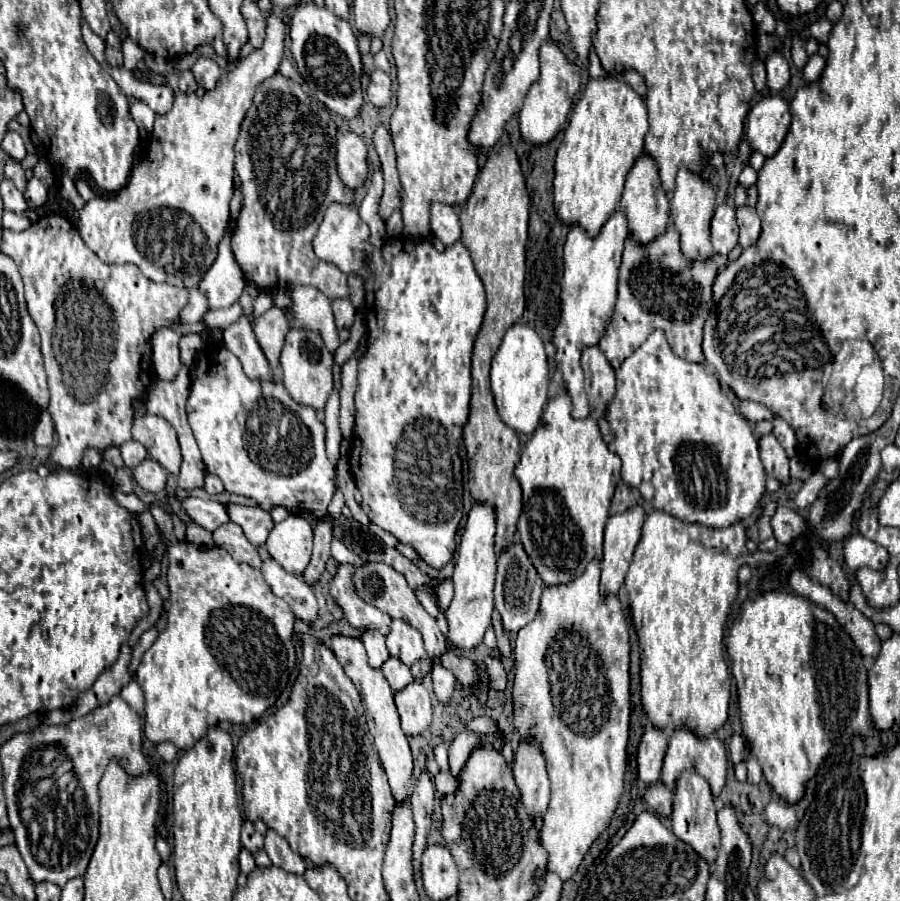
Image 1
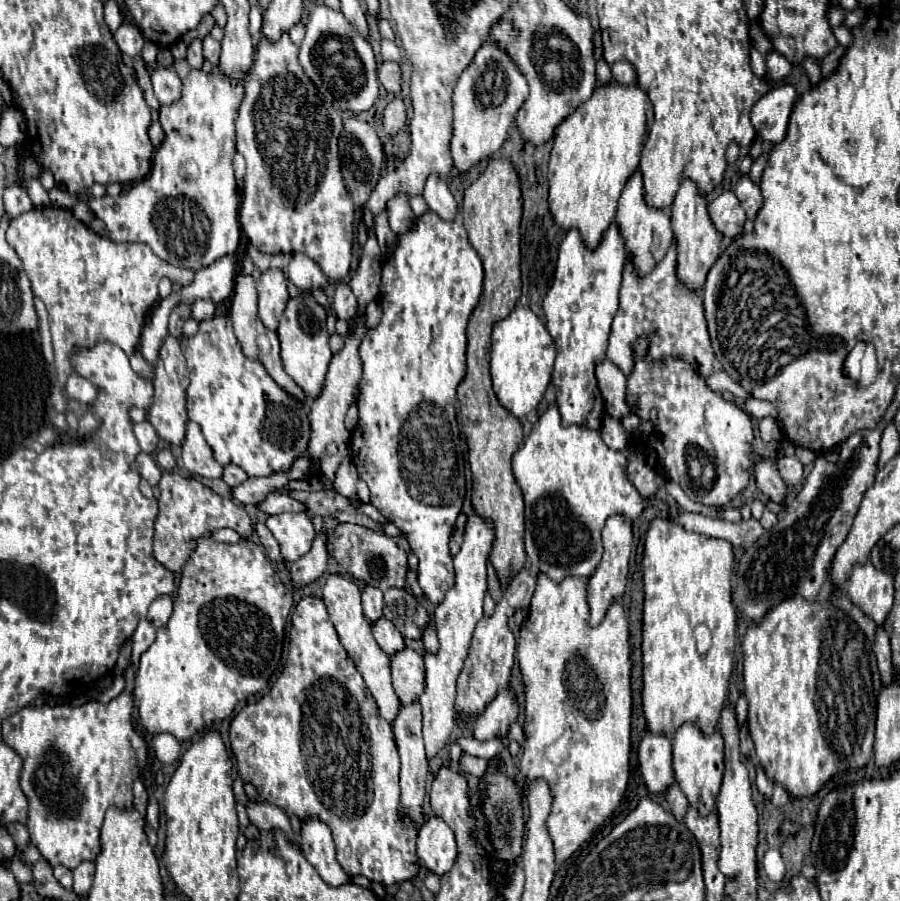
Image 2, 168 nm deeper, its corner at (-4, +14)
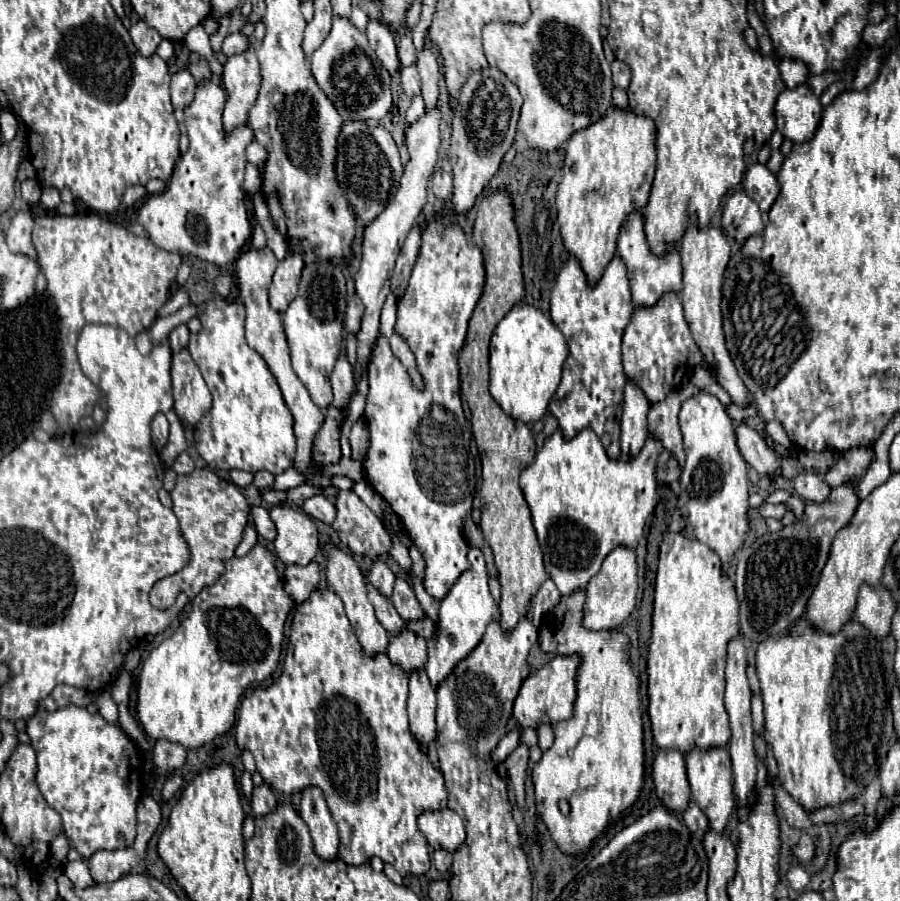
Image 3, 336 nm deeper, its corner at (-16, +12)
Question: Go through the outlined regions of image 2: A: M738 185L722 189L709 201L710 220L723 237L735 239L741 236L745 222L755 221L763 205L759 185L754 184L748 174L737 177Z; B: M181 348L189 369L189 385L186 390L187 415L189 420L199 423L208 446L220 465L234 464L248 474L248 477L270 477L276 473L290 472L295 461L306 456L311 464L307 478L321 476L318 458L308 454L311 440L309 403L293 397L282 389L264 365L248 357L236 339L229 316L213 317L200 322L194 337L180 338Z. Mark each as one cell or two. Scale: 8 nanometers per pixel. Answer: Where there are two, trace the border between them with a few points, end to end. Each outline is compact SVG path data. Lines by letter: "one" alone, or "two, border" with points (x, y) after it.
A: two, border (731, 187), (739, 203), (747, 219)
B: one

